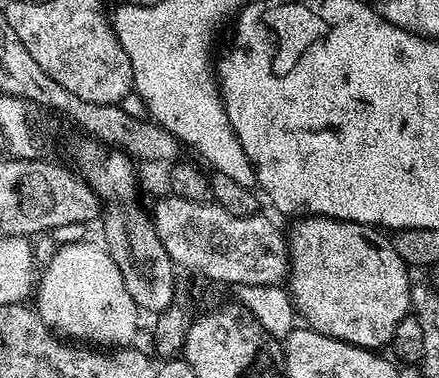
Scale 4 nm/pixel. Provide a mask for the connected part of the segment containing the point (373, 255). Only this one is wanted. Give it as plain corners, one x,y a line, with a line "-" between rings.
312,215
302,217
297,220
298,223
291,231
288,231
288,246
290,249
290,274
288,276
288,290
290,300
294,303
294,310
297,318
312,331
318,331
321,335
327,335
333,339
342,339
345,343
351,343
357,347
367,349
382,349
390,342
390,338
396,333
396,325
405,315
411,314
410,310
410,288
412,286
411,272
404,260
394,248
393,238
389,234
383,233
377,227
370,227
367,223
353,223
343,219
329,219
323,215

